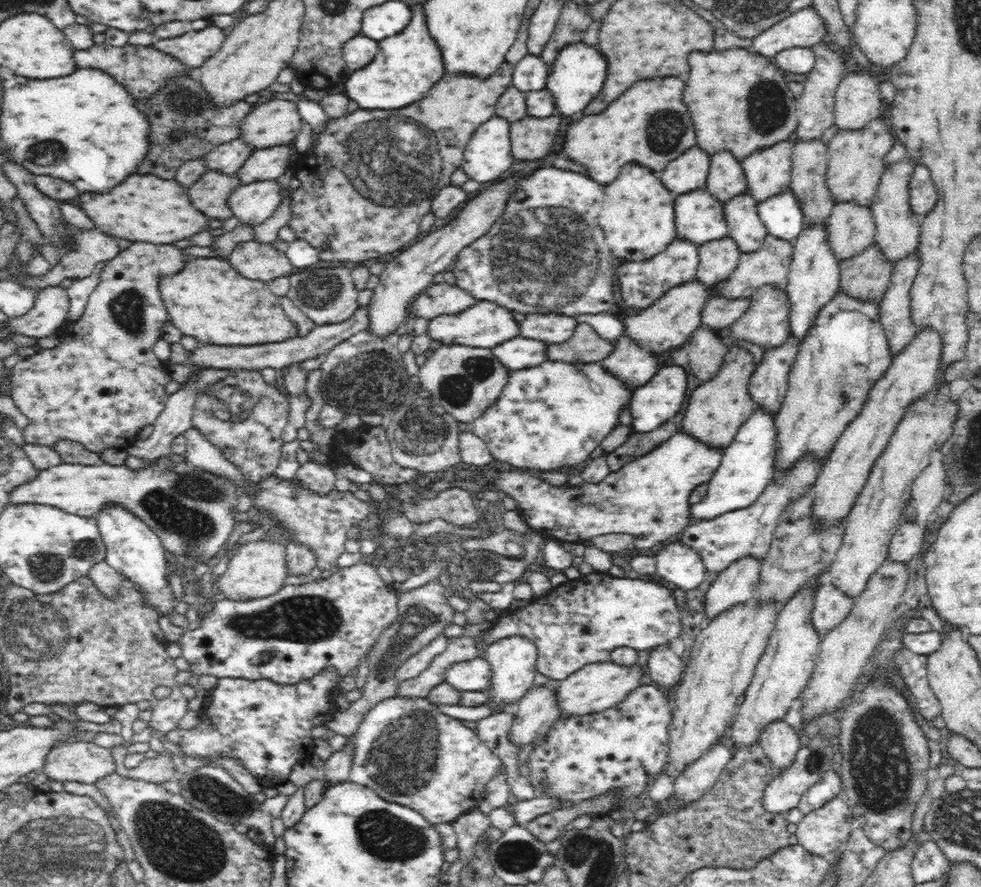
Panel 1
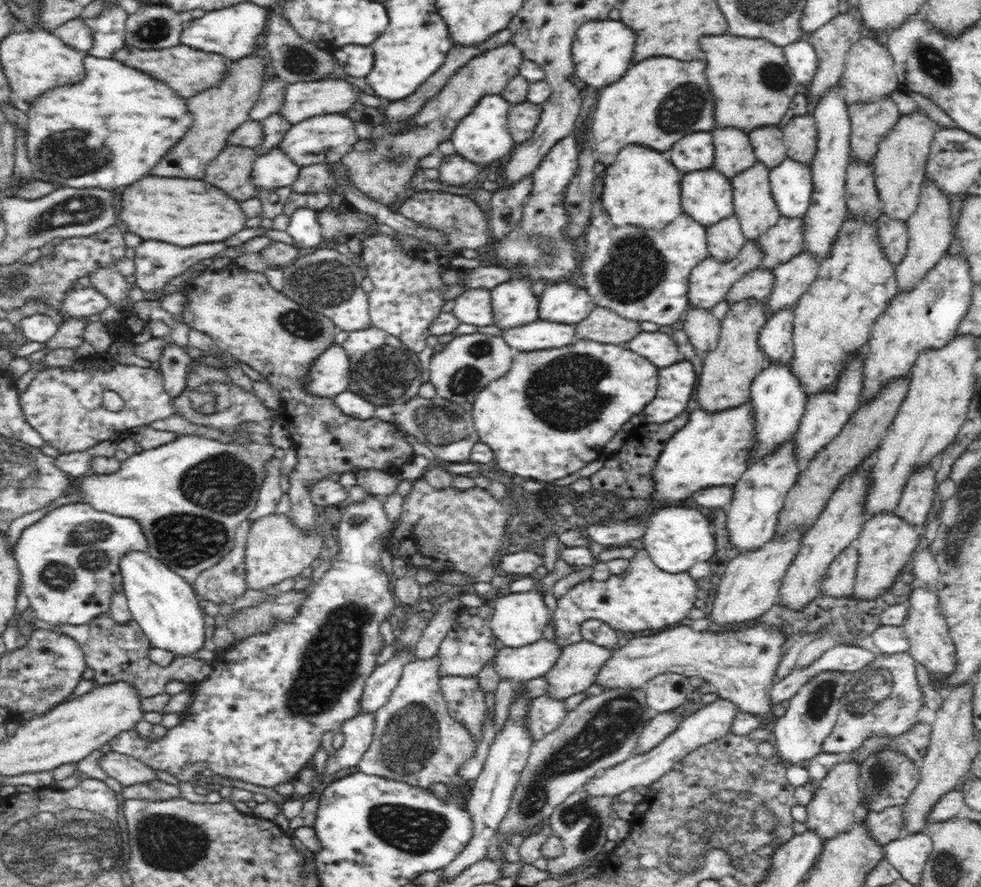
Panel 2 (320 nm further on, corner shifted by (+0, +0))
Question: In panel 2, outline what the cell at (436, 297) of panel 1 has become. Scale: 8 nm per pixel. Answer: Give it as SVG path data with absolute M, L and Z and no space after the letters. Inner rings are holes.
M476 288L465 291L454 299L451 311L460 323L474 326L492 326L493 310L491 289Z

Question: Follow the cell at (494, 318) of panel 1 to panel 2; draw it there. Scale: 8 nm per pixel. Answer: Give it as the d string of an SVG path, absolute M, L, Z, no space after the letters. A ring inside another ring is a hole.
M523 278L506 281L491 289L494 324L514 329L539 319L540 296Z

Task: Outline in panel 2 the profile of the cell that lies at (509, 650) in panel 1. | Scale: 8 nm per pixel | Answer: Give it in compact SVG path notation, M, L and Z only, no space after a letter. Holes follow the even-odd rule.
M537 587L526 590L526 592L511 592L496 597L492 607L491 629L493 630L493 636L498 638L504 644L504 647L512 649L518 649L520 646L531 645L532 642L539 641L552 613L547 608L545 598Z

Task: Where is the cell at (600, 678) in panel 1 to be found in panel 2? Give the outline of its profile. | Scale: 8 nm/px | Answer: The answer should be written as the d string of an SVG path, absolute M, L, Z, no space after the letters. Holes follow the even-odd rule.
M752 622L740 629L727 630L721 633L719 630L705 629L696 631L689 625L676 625L668 630L657 631L656 634L642 635L631 638L622 643L620 648L609 658L600 674L597 675L597 682L610 689L642 689L644 684L652 677L666 673L674 673L686 678L700 677L712 686L720 698L732 701L740 713L750 713L753 716L761 717L764 724L772 723L775 718L771 711L771 688L774 677L780 665L786 648L786 640L793 634L787 634L784 626L772 626L767 622Z

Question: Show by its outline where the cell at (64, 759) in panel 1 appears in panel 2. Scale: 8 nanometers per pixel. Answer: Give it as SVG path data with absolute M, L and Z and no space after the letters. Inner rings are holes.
M110 751L99 761L100 766L110 778L116 778L122 787L140 783L160 781L155 769L136 758Z

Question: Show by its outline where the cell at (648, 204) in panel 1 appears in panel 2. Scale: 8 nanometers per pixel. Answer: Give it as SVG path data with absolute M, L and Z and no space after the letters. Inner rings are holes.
M624 146L616 160L607 165L601 202L614 224L634 224L662 230L682 214L682 173L672 164L668 154L660 154L648 146Z

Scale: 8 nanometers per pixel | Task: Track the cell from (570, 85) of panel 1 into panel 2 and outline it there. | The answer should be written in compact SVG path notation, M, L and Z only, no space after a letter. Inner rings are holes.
M608 18L585 22L576 31L572 44L573 70L582 82L604 88L618 82L633 65L634 32L621 20Z

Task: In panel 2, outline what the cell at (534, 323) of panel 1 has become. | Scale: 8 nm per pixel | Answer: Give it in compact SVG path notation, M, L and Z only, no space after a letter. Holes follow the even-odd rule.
M570 280L546 287L540 294L539 304L540 320L562 324L578 324L596 307L588 291Z

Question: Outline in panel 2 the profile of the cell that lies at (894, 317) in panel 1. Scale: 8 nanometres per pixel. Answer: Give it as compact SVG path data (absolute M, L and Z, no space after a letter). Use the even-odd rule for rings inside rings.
M928 179L921 188L920 200L915 212L907 220L908 242L905 257L896 265L897 288L910 292L926 276L928 270L936 265L953 242L953 216L948 194L942 193L934 180Z

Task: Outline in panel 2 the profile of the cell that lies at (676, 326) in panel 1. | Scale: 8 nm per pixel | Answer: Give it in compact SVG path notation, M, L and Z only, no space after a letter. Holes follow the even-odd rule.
M746 238L743 249L731 261L717 261L716 258L709 256L692 269L689 274L688 298L690 304L697 309L711 310L722 300L727 300L728 291L735 282L738 282L743 274L761 266L762 252L757 246L754 238Z

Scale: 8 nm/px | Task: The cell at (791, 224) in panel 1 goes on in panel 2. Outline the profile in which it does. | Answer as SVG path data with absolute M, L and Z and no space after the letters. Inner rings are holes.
M784 158L769 170L771 193L782 217L800 217L806 214L813 193L811 165Z

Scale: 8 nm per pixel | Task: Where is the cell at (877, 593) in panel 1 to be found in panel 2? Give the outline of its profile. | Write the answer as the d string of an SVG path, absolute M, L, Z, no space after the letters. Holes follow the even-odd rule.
M879 513L864 522L862 531L858 539L854 541L859 552L859 561L853 588L852 597L854 600L875 600L889 590L896 576L901 574L901 570L907 566L910 556L920 538L916 532L916 527L902 519L894 513Z

